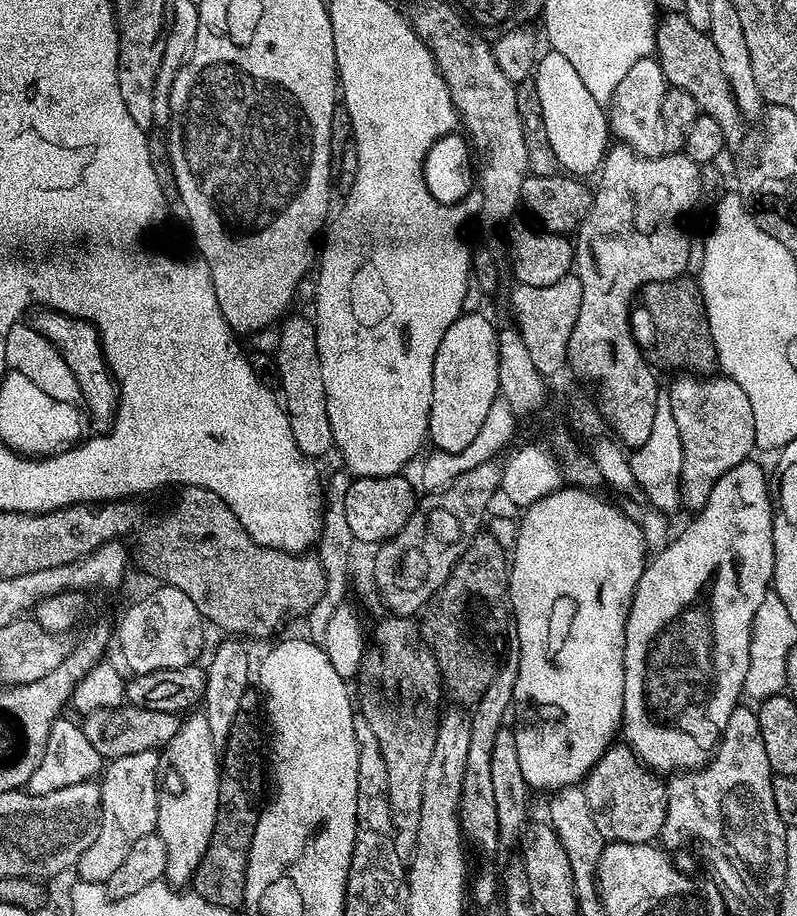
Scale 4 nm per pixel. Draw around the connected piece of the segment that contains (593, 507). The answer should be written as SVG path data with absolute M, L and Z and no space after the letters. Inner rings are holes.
M560 486L555 492L546 494L526 508L519 517L519 532L515 547L510 552L510 571L508 573L508 594L510 612L520 623L520 633L516 640L520 643L518 659L518 678L516 679L515 707L520 707L520 728L515 729L516 745L518 746L518 763L522 765L522 778L526 778L529 789L570 788L579 785L588 771L595 766L598 758L614 743L618 729L624 719L624 635L628 611L632 608L632 599L636 593L638 582L644 573L646 563L646 545L644 532L635 519L631 520L620 508L615 508L608 500L596 496L595 491L575 486Z

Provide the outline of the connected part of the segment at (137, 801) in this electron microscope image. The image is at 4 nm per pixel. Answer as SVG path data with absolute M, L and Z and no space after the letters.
M159 751L143 752L142 754L126 754L126 758L107 761L100 785L100 811L98 827L85 847L83 854L74 865L79 879L85 884L104 884L122 866L122 858L130 854L130 846L138 842L138 838L153 835L156 830L158 806L162 789L156 785L156 771L160 768Z

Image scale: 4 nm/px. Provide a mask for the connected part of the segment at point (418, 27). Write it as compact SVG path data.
M451 3L416 4L412 12L410 11L410 19L418 38L422 38L422 42L436 59L436 65L439 66L442 78L450 90L450 98L456 108L459 123L465 128L463 131L470 141L470 148L478 165L478 192L480 188L483 215L488 215L492 220L511 221L516 207L519 209L522 204L522 182L530 174L526 158L526 138L522 134L522 122L518 118L516 84L510 78L506 78L506 74L502 74L502 66L498 66L492 53L492 44L484 41L485 37L453 8Z

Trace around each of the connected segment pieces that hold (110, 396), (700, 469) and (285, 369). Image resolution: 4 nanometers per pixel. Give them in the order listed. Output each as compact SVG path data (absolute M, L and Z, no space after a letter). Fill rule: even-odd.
M36 306L31 309L31 312L32 327L39 330L56 347L58 354L66 362L66 366L70 366L80 387L80 395L84 398L84 406L91 427L100 434L109 432L112 429L112 423L116 421L120 393L116 377L108 369L108 362L104 358L104 347L100 344L100 336L97 334L95 326L86 320L79 320L77 316L71 316L55 308Z
M680 374L675 377L677 380L672 385L667 385L666 391L669 394L670 406L673 407L674 420L677 422L678 434L681 435L681 446L682 446L682 462L681 462L681 474L680 474L680 503L686 509L689 508L689 513L695 514L701 512L706 506L706 498L710 498L710 490L714 490L714 482L718 482L718 478L722 478L722 474L726 474L726 470L730 470L734 466L741 463L741 461L749 459L753 455L754 449L756 448L756 431L754 430L754 410L750 406L750 398L746 398L746 390L742 390L742 386L738 386L738 382L734 382L723 374Z
M291 316L279 325L281 328L280 337L276 340L276 352L274 351L274 372L275 375L280 375L280 388L284 391L285 402L288 403L288 429L292 432L297 450L305 458L324 456L328 451L333 451L334 445L330 414L326 414L326 386L322 382L316 325L309 317L307 320L304 316Z

